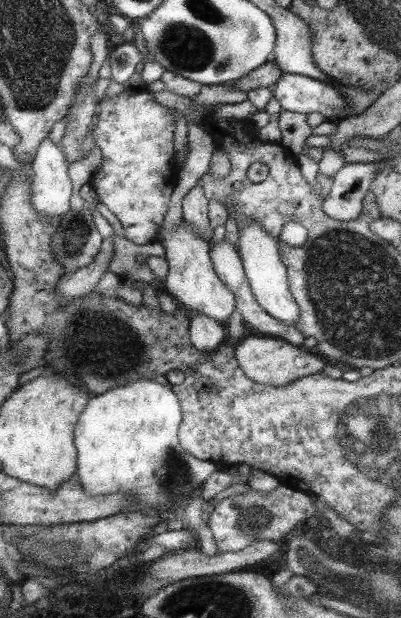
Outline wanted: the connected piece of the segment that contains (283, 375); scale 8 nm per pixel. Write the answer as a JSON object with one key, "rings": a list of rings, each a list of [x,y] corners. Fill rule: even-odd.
{"rings":[[[250,335],[239,340],[235,351],[240,367],[253,381],[261,384],[287,386],[289,382],[293,382],[297,378],[322,372],[325,368],[325,363],[321,358],[303,347],[293,346],[281,338]]]}

